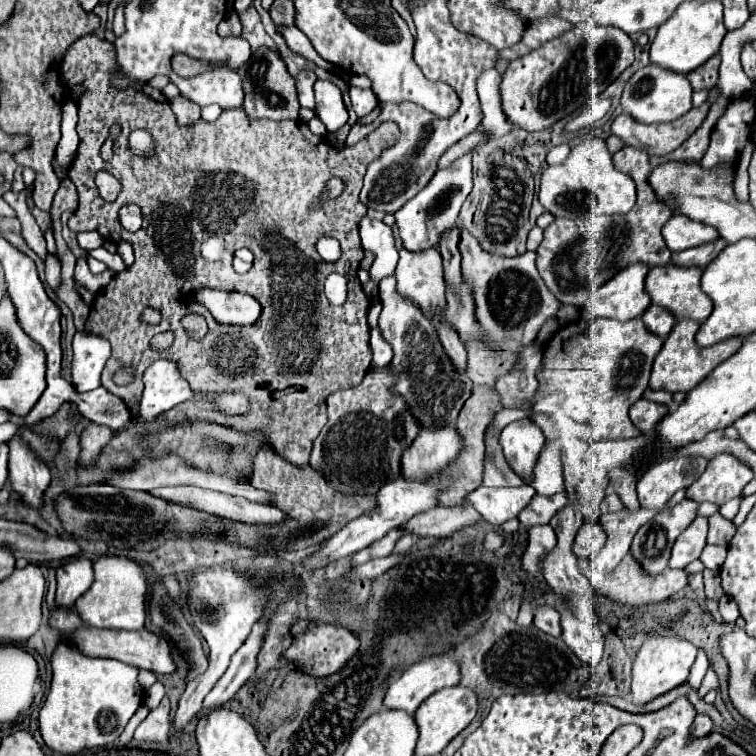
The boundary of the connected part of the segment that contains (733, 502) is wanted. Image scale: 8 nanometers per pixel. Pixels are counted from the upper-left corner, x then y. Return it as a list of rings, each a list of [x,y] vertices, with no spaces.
[[[738,495],[738,497],[734,497],[734,499],[730,499],[728,503],[724,503],[722,507],[720,507],[720,513],[726,517],[726,519],[734,519],[736,517],[736,513],[738,513],[738,509],[740,509],[740,503],[742,503],[742,495]]]

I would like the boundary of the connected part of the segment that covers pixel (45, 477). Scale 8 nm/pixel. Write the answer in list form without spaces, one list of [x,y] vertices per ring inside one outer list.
[[[12,439],[8,459],[8,481],[10,489],[20,495],[20,501],[30,509],[40,509],[44,505],[44,491],[50,485],[50,471],[42,459],[30,451],[22,439]]]

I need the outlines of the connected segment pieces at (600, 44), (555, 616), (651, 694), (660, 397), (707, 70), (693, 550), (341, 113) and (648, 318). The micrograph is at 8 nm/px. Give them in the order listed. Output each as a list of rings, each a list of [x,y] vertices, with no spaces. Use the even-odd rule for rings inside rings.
[[[576,23],[574,29],[562,33],[560,37],[540,45],[538,49],[530,51],[528,55],[514,59],[506,73],[502,75],[502,107],[506,117],[512,125],[522,127],[526,131],[542,131],[556,121],[568,117],[570,113],[584,107],[590,99],[596,99],[624,69],[628,69],[634,61],[634,43],[632,39],[616,27],[602,27],[602,25],[588,25]]]
[[[540,605],[536,607],[536,613],[534,613],[534,625],[550,635],[560,635],[562,633],[562,627],[560,627],[560,613],[550,607],[550,605]]]
[[[646,631],[644,643],[638,649],[634,663],[632,663],[630,699],[636,705],[642,705],[670,689],[678,687],[680,683],[688,681],[688,673],[690,673],[694,659],[696,659],[696,647],[690,641],[682,639],[680,635],[658,635],[654,631]]]
[[[646,389],[644,397],[650,399],[650,401],[658,401],[662,405],[670,405],[672,403],[672,393],[668,393],[668,391],[652,391],[652,389]]]
[[[714,55],[708,63],[704,63],[702,67],[698,67],[696,71],[690,71],[686,77],[688,77],[692,89],[694,91],[702,91],[702,89],[716,87],[718,65],[720,65],[720,55]]]
[[[696,517],[686,531],[680,533],[672,547],[670,563],[668,567],[674,569],[684,569],[688,563],[700,557],[704,545],[706,545],[706,533],[708,533],[708,519],[706,517]]]
[[[316,81],[316,115],[328,131],[340,129],[348,121],[348,111],[342,101],[340,89],[332,81]]]
[[[650,305],[650,307],[644,311],[642,321],[646,323],[648,331],[652,331],[654,335],[658,335],[660,339],[666,339],[668,333],[670,333],[670,329],[672,329],[674,323],[676,323],[676,319],[674,319],[666,309],[662,309],[662,307],[658,307],[658,305]]]

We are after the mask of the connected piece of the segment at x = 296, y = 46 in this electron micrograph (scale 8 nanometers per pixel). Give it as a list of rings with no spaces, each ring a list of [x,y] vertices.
[[[277,27],[284,37],[288,47],[295,53],[309,59],[321,68],[331,70],[333,65],[328,63],[313,48],[309,39],[296,27]]]

